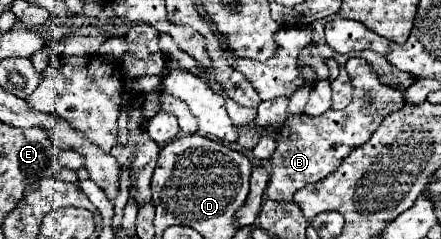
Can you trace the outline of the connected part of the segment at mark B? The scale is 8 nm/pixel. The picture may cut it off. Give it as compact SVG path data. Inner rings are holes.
M358 57L348 59L346 63L348 75L352 75L352 87L354 87L354 97L350 105L342 111L328 109L320 117L290 117L282 127L276 131L262 131L254 129L254 123L248 125L248 129L256 131L258 135L270 135L276 139L278 147L270 159L272 167L272 177L268 185L268 197L274 201L290 201L294 193L310 183L318 183L330 173L338 169L338 165L350 155L352 149L364 145L372 133L378 129L382 119L394 111L400 111L406 105L404 93L398 89L392 89L388 85L382 85L374 73L374 69ZM368 93L372 97L372 105L364 107L362 105L362 95Z

